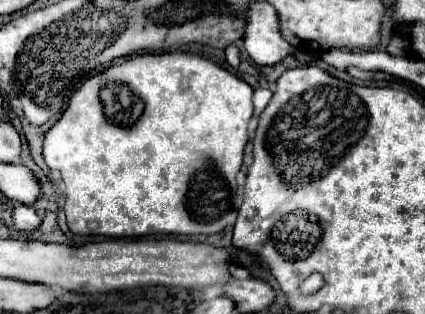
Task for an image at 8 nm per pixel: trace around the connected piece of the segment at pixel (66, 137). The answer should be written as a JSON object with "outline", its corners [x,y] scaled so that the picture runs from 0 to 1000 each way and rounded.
{"outline":[[[398,166],[398,172],[332,172],[294,191],[289,204],[261,210],[242,236],[209,248],[167,312],[144,382],[111,420],[101,459],[101,503],[120,541],[139,541],[158,599],[153,682],[158,720],[172,745],[238,745],[261,758],[313,758],[351,745],[515,745],[534,720],[534,682],[544,675],[548,624],[558,611],[553,561],[572,522],[572,471],[586,452],[586,382],[595,369],[595,280],[581,274],[553,236],[445,166]]]}

